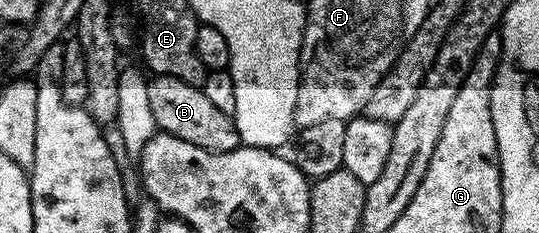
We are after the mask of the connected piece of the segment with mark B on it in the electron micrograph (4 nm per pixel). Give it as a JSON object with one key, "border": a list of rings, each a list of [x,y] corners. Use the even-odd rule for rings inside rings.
{"border":[[[153,75],[147,85],[147,97],[158,132],[179,137],[179,141],[199,145],[199,149],[208,151],[233,151],[242,146],[236,118],[220,111],[202,88],[187,85],[187,81],[179,81],[179,77]]]}

